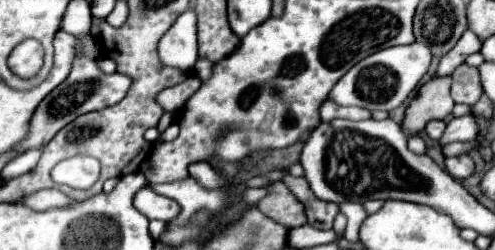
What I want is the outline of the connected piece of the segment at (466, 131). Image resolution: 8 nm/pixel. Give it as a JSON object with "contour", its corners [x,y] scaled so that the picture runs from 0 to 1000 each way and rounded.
{"contour":[[[943,452],[935,468],[915,468],[903,492],[903,516],[899,516],[895,548],[887,556],[887,580],[911,572],[911,564],[960,564],[960,556],[964,556],[960,460]]]}

